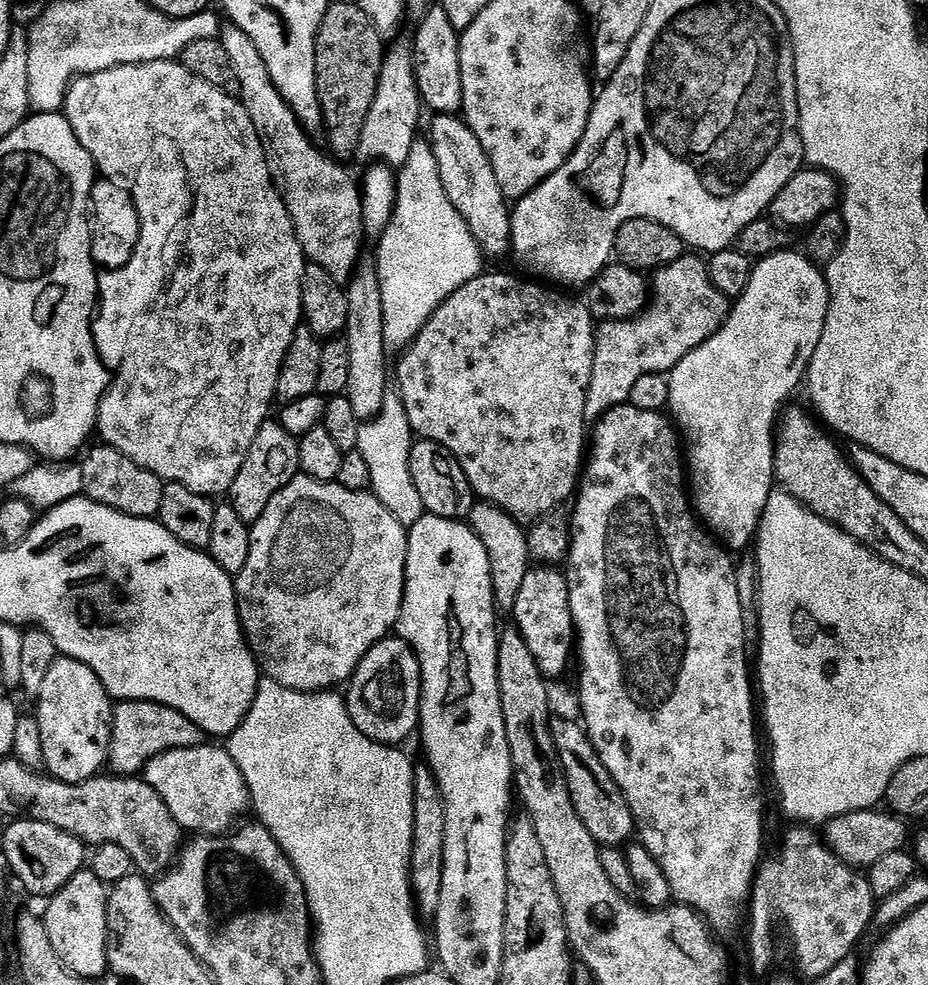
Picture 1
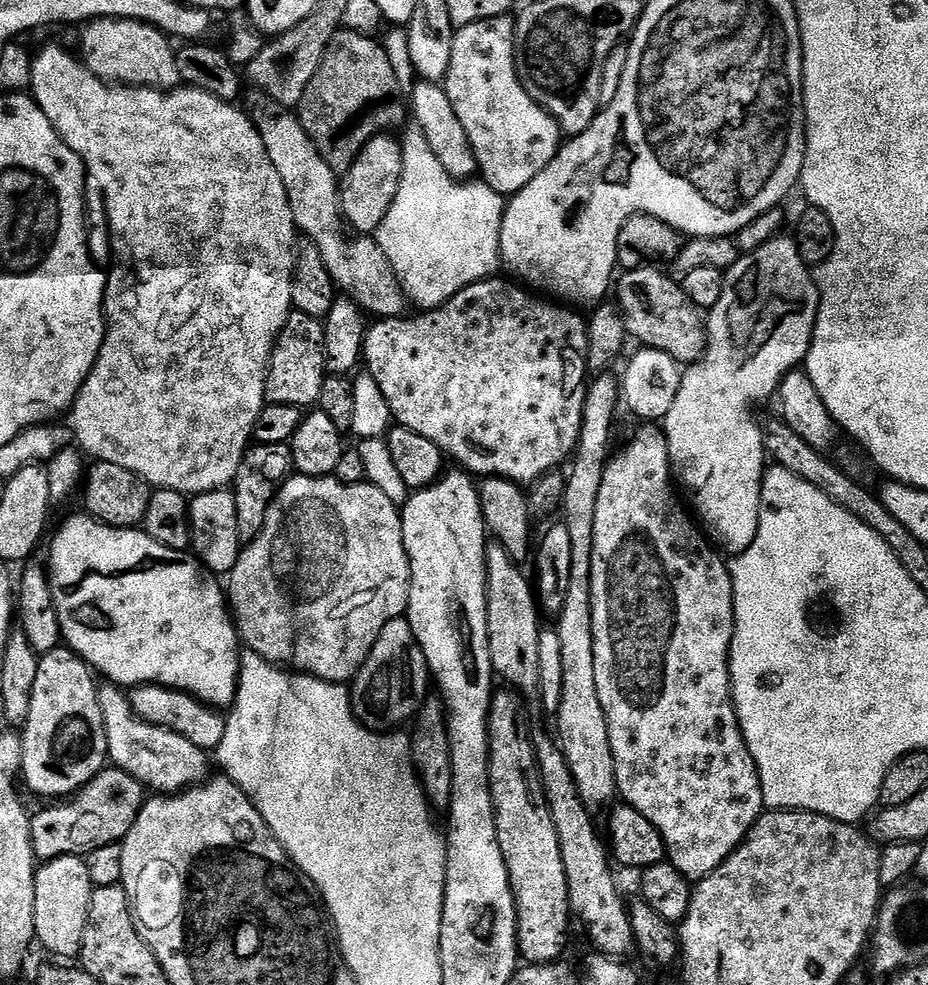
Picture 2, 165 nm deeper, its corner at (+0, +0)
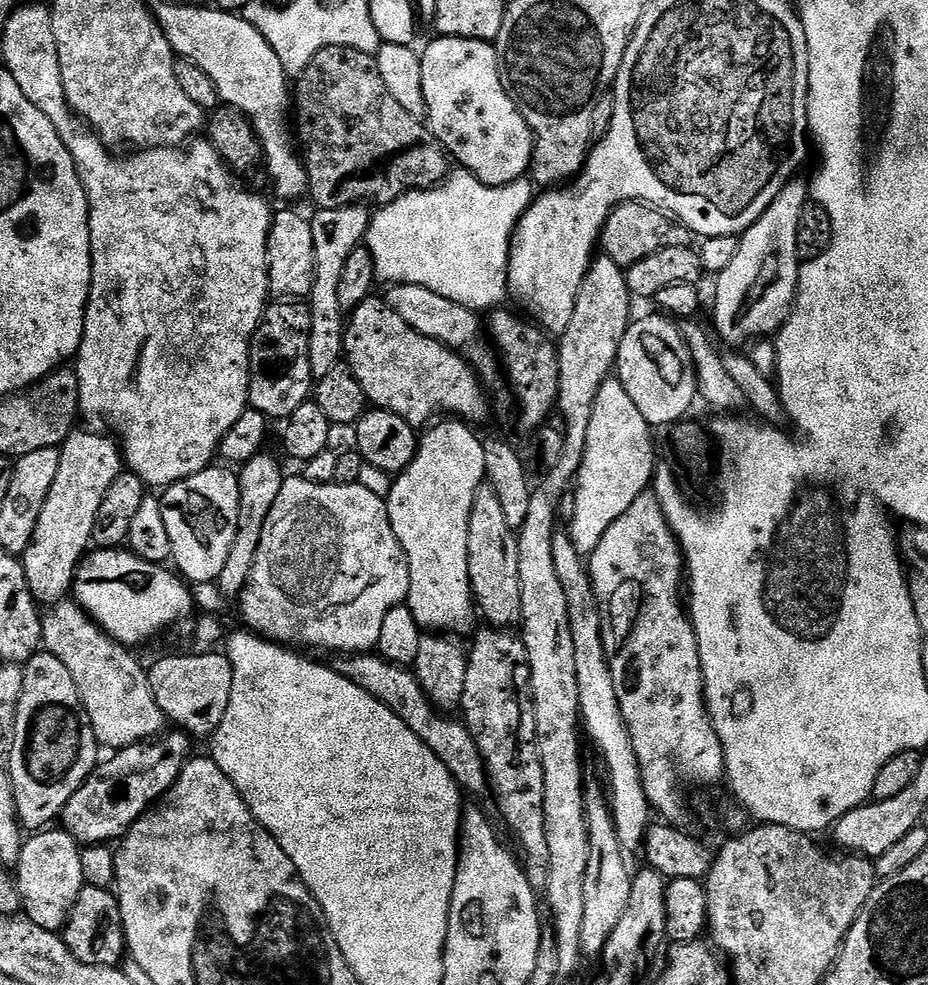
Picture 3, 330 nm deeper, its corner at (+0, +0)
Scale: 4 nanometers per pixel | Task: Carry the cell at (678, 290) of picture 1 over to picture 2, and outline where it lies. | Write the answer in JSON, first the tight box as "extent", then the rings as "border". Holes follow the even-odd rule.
{"extent":[554,374,622,810],"border":[[[600,374],[600,376],[591,381],[588,386],[588,393],[584,399],[584,413],[582,414],[582,430],[580,431],[580,437],[576,443],[576,451],[572,453],[570,457],[570,465],[572,469],[567,469],[566,475],[568,481],[566,482],[566,490],[564,491],[564,503],[562,505],[562,523],[566,526],[566,530],[570,530],[570,586],[566,593],[566,606],[562,606],[562,610],[558,614],[558,622],[555,621],[554,627],[558,634],[558,643],[562,649],[562,702],[558,710],[554,713],[554,720],[556,720],[556,732],[558,737],[558,743],[560,749],[564,752],[566,762],[570,766],[570,774],[574,778],[576,783],[576,789],[580,792],[580,797],[584,799],[584,803],[588,805],[589,809],[597,810],[603,804],[611,805],[613,801],[617,799],[618,789],[616,787],[616,771],[614,770],[614,754],[610,750],[610,730],[608,729],[608,723],[606,722],[606,714],[602,710],[602,702],[598,698],[598,681],[594,679],[594,618],[592,617],[592,555],[594,554],[594,509],[598,507],[598,489],[602,486],[602,474],[606,470],[610,459],[610,451],[608,452],[608,443],[612,440],[612,419],[616,416],[616,403],[619,405],[622,400],[622,384],[619,379],[616,380],[612,376],[604,376],[608,374]]]}

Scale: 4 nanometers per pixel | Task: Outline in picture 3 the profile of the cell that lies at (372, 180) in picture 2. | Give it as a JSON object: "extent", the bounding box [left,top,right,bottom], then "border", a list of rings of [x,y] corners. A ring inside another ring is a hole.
{"extent":[307,204,370,378],"border":[[[351,204],[338,210],[321,208],[313,213],[310,219],[314,234],[314,286],[307,306],[310,310],[310,370],[313,377],[319,378],[330,374],[330,370],[345,359],[346,313],[338,303],[338,286],[342,283],[342,270],[346,270],[350,254],[365,243],[370,212],[363,204]]]}

